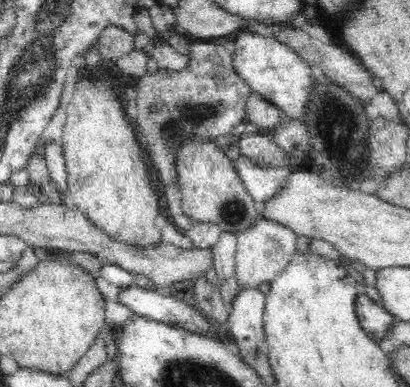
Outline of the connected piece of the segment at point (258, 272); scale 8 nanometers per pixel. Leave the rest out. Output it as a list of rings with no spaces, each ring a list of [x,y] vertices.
[[[262,214],[245,231],[236,234],[234,276],[240,289],[243,287],[262,289],[265,283],[271,283],[293,257],[297,237],[298,235],[288,227],[275,223],[272,219],[265,219]]]

